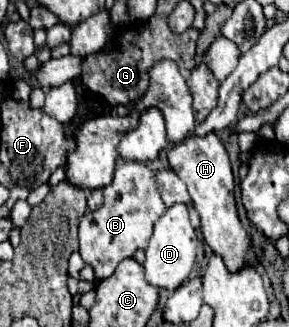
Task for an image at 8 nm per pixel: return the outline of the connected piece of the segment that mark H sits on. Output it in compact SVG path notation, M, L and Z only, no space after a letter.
M215 133L201 137L201 139L197 139L193 135L191 139L175 145L167 153L167 157L169 157L171 169L187 185L191 203L201 217L201 233L203 233L205 243L211 247L211 251L215 255L219 255L223 259L227 269L231 273L237 273L243 267L255 265L255 261L265 257L265 251L255 245L253 237L243 229L241 219L237 215L237 201L233 197L235 177L233 177L233 171L231 171L227 151L225 151L223 143L219 141L219 137Z

